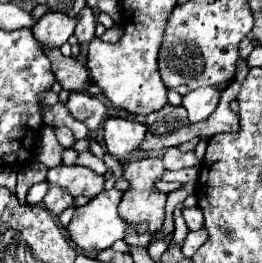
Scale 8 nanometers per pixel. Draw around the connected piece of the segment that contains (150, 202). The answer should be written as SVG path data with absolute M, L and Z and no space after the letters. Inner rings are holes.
M138 159L138 161L132 161L128 165L124 165L124 177L130 181L130 191L124 193L122 201L120 201L120 207L118 207L118 213L120 217L130 223L128 231L126 231L126 237L124 237L124 243L128 247L132 245L142 245L142 247L148 247L150 241L152 241L152 235L162 227L164 223L164 205L166 205L166 193L160 193L154 189L154 181L158 181L164 173L164 165L160 159ZM140 223L146 223L148 229L144 233L136 233L136 225Z

